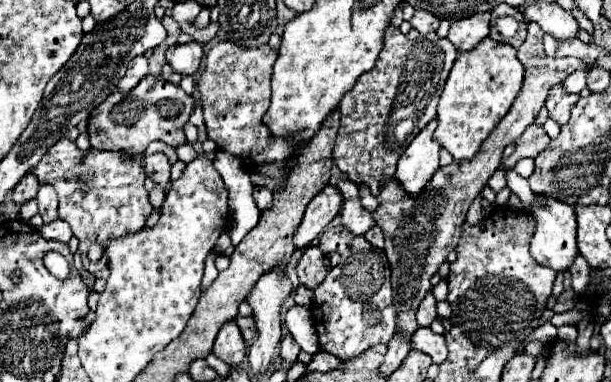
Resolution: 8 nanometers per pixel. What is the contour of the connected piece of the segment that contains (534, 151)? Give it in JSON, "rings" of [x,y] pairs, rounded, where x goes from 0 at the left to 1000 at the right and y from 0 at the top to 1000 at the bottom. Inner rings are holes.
{"rings":[[[871,325],[871,330],[861,335],[861,346],[845,366],[845,393],[841,393],[841,403],[835,403],[831,414],[822,419],[822,440],[841,445],[841,435],[848,429],[848,419],[854,419],[854,414],[877,414],[897,377],[900,377],[900,361],[894,356],[890,335]]]}

